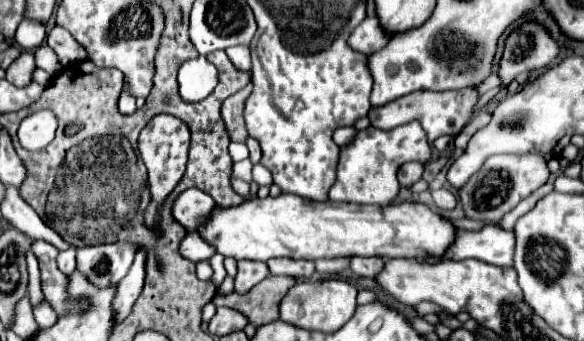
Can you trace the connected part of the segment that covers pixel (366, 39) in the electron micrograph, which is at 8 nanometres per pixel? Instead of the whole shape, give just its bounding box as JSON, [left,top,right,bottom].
[349,18,391,56]

